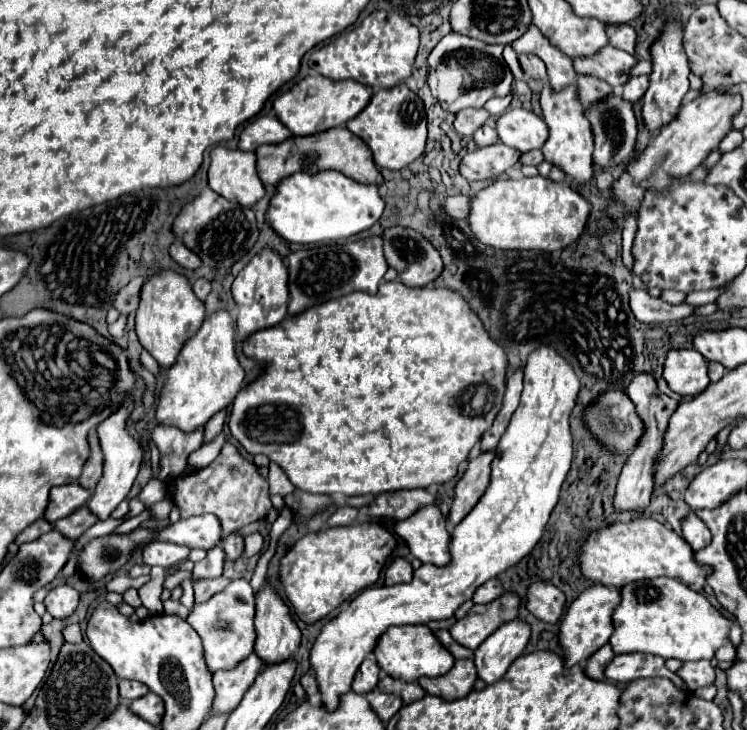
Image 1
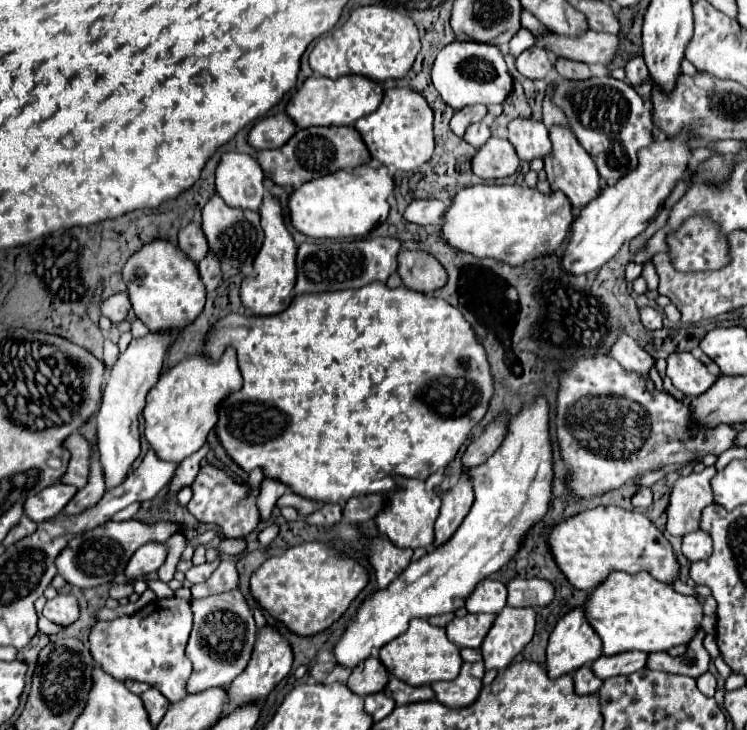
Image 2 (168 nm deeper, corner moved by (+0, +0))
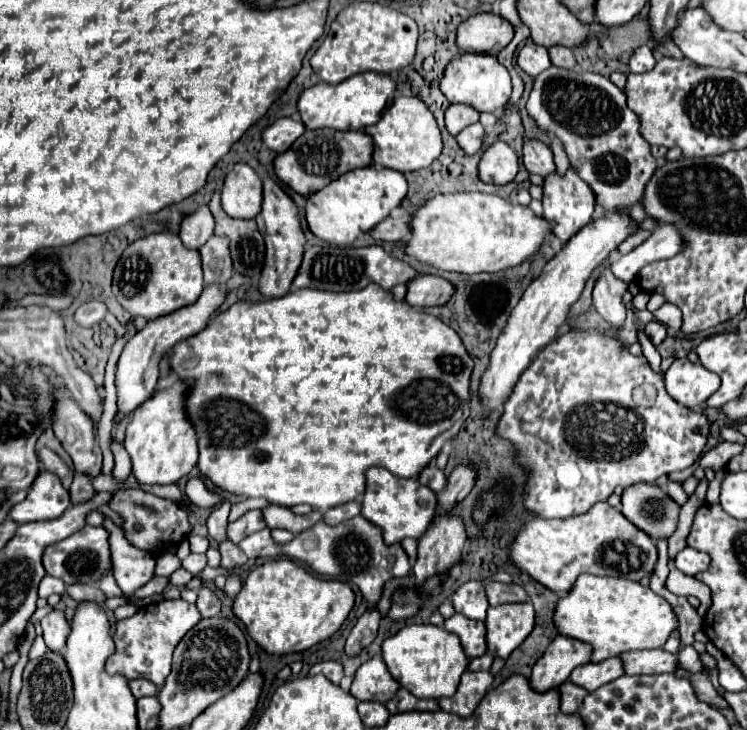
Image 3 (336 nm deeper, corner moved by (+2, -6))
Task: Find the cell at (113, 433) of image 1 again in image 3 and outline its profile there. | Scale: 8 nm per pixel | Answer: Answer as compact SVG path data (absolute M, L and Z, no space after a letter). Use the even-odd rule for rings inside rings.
M207 286L203 294L199 296L197 304L191 304L189 308L181 308L181 312L173 312L173 316L161 316L161 320L149 320L141 332L129 338L115 370L115 390L117 390L117 414L113 418L115 424L119 424L135 408L139 408L149 396L153 396L157 380L159 380L161 358L167 352L171 352L173 346L179 344L181 340L201 332L207 326L209 316L221 306L223 298L225 294L219 290L219 286Z

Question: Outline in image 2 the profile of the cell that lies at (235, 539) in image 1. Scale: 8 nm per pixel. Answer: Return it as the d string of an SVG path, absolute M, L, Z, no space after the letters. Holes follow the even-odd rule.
M223 560L207 582L195 584L191 588L191 594L193 594L193 598L205 598L205 596L211 596L211 594L231 592L231 590L237 588L237 582L239 582L239 576L237 576L237 570L235 570L235 562Z

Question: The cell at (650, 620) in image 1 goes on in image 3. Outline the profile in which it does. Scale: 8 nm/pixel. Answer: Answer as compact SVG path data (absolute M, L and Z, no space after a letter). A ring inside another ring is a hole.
M581 574L577 578L573 590L557 602L553 620L563 636L593 646L593 662L621 656L623 652L663 648L673 630L679 628L673 606L651 588L625 578L593 574Z

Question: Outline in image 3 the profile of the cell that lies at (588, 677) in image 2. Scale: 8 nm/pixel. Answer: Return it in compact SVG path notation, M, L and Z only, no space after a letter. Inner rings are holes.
M565 682L561 684L561 710L567 712L567 714L573 714L573 712L579 712L581 704L583 704L583 698L589 694L585 688L573 684L573 682Z

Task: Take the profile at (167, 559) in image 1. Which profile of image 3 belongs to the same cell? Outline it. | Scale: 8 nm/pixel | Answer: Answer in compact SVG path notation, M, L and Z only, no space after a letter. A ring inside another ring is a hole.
M111 518L105 520L105 530L109 532L109 544L111 544L111 556L113 556L113 576L117 580L117 586L127 594L133 596L137 588L147 584L153 578L155 570L155 556L133 548L129 540L119 532Z

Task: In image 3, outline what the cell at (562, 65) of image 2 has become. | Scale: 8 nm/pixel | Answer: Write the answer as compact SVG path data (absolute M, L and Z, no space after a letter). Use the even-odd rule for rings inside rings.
M553 46L553 48L549 48L549 56L551 56L553 66L557 66L557 68L569 68L569 70L573 70L575 64L577 64L573 52L569 48L565 48L565 46Z

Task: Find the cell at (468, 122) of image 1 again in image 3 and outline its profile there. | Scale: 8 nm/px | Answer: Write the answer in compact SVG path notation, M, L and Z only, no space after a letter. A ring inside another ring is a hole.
M453 104L445 112L445 126L451 136L455 136L457 132L461 132L463 128L467 128L469 124L475 124L475 122L479 122L479 112L471 106Z

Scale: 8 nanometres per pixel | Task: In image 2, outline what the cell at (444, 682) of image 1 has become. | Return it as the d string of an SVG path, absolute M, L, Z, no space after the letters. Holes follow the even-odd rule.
M465 662L459 676L451 682L433 682L431 688L435 692L435 698L447 706L447 708L465 708L473 704L481 692L485 666L483 662L469 664Z

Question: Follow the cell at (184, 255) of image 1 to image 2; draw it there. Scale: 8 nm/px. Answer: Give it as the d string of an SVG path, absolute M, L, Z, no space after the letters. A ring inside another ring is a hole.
M191 222L191 224L187 224L185 228L179 230L179 248L183 252L187 252L189 258L195 260L195 262L199 258L203 258L203 254L209 250L209 246L207 246L207 238L201 230L201 224Z

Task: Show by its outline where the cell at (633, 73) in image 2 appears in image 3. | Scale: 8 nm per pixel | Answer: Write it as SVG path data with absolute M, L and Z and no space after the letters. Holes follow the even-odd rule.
M641 46L633 52L631 60L629 60L629 70L633 74L643 74L643 72L649 72L651 68L655 66L655 56L651 52L649 46Z

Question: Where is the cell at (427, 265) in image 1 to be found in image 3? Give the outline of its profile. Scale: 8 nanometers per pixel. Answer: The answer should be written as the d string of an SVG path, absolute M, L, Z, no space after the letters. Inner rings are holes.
M421 274L409 282L405 300L417 308L439 306L439 304L445 304L453 292L455 288L451 282L431 274Z

